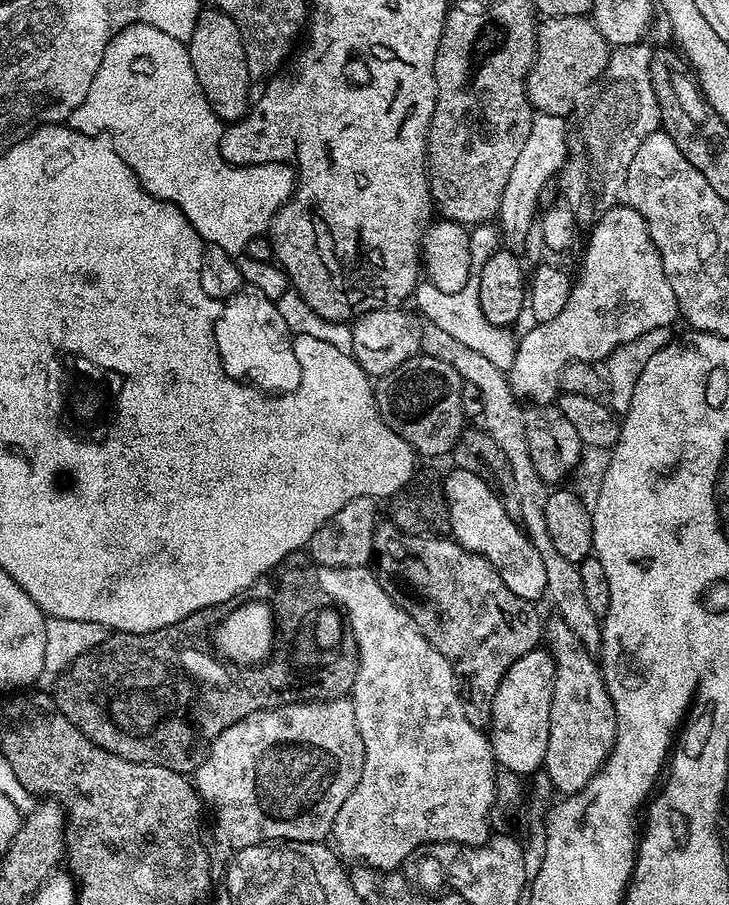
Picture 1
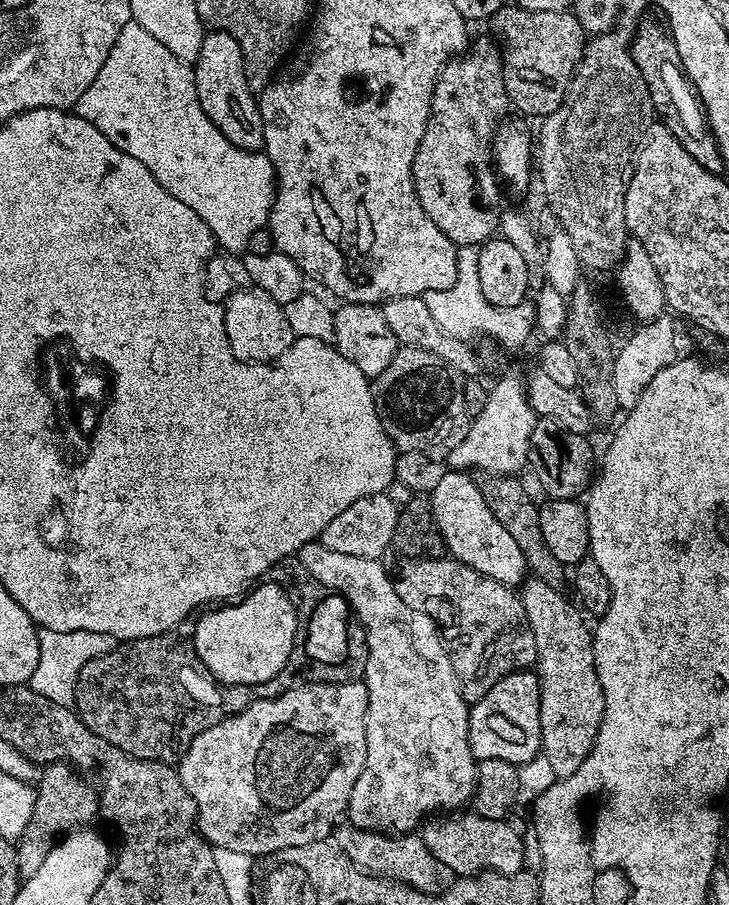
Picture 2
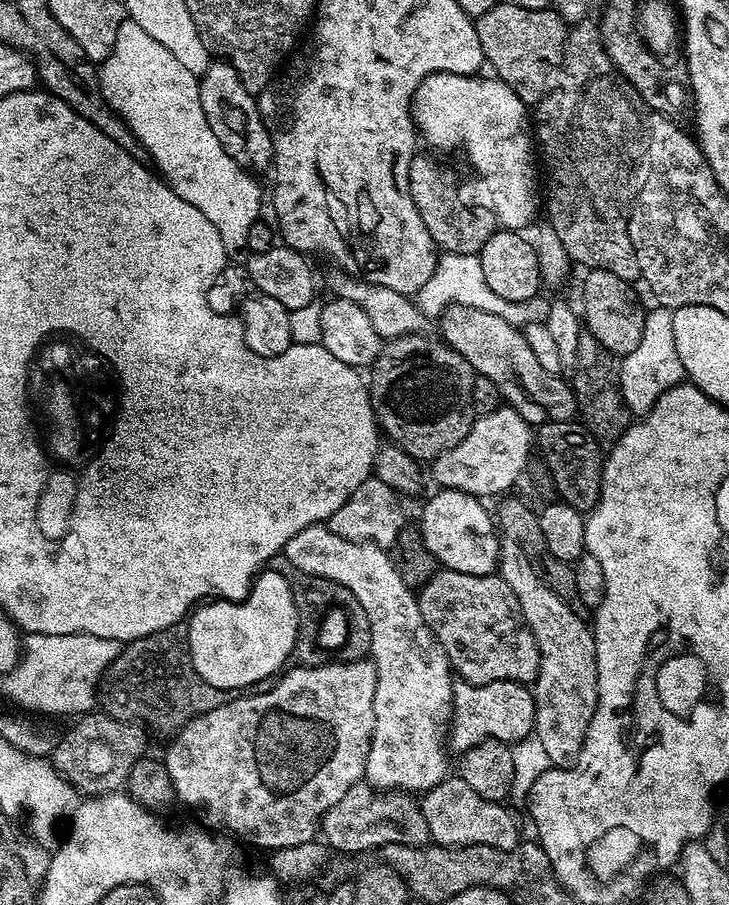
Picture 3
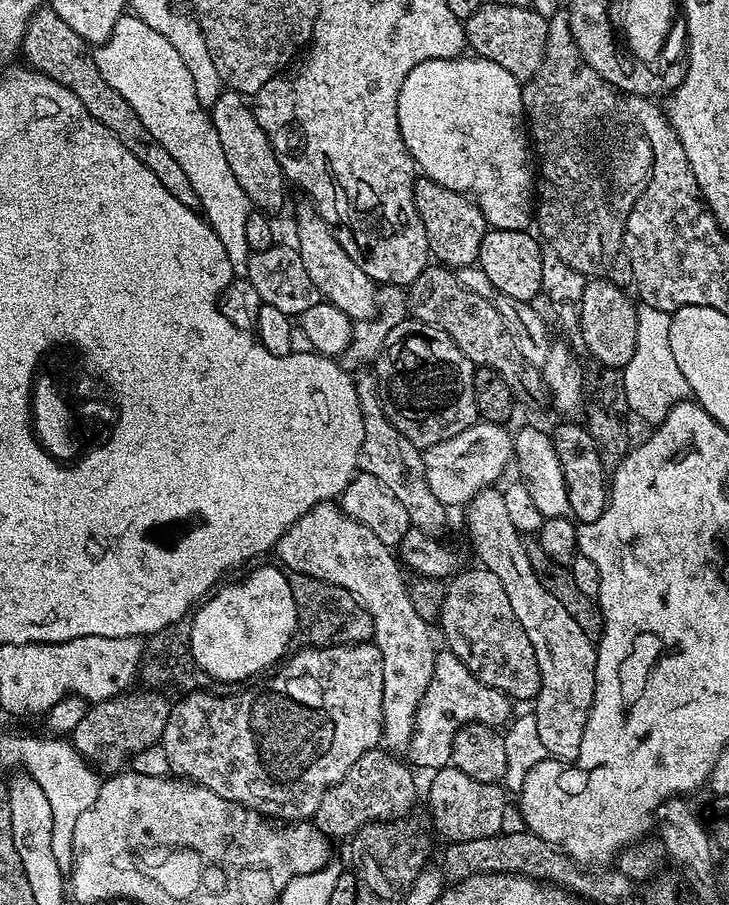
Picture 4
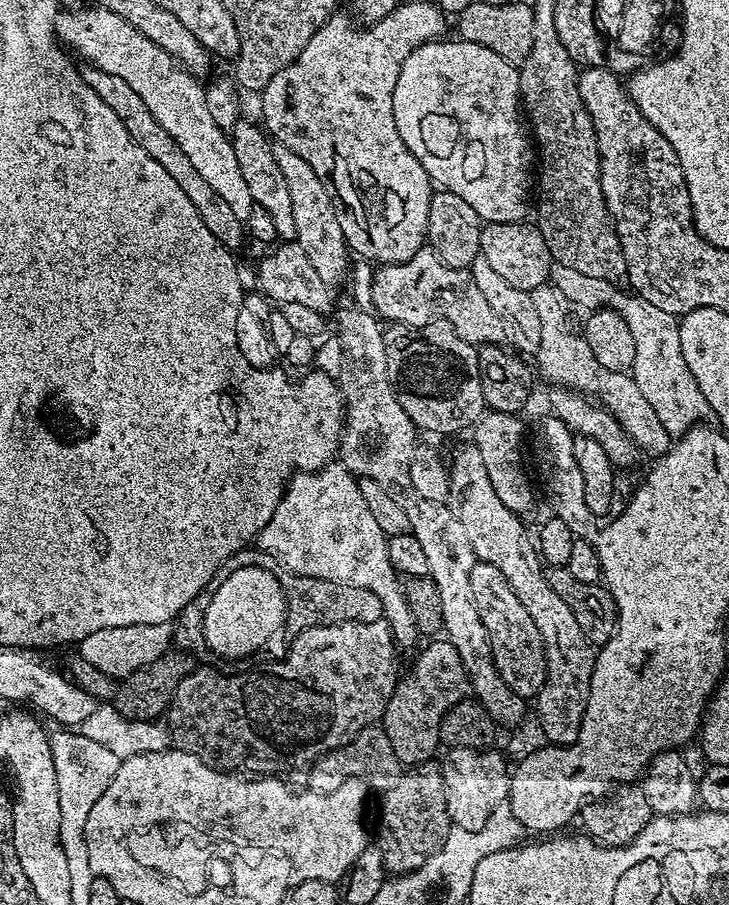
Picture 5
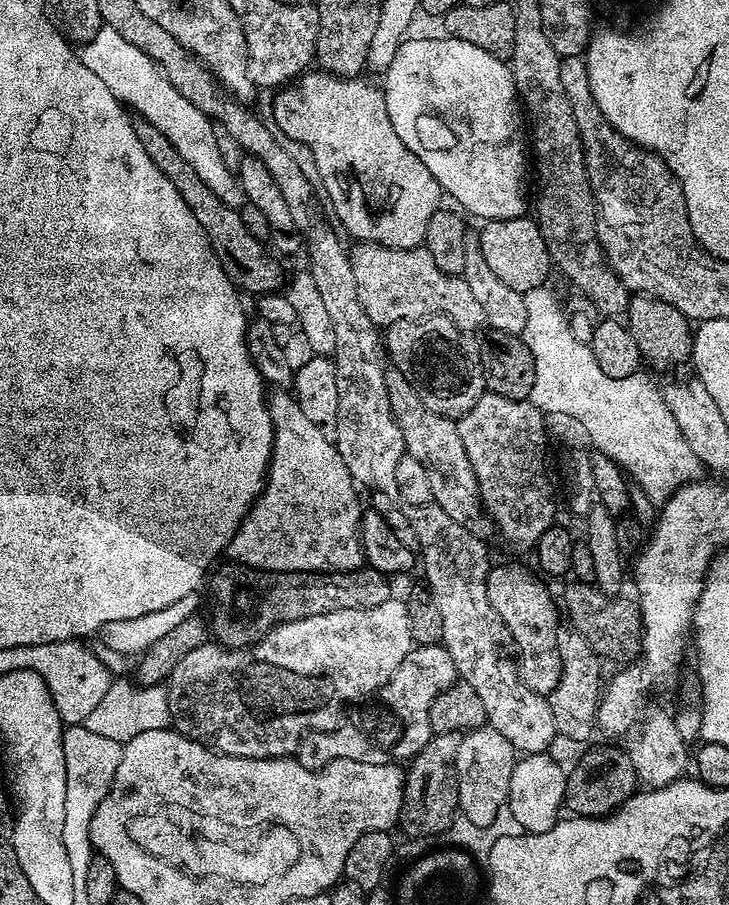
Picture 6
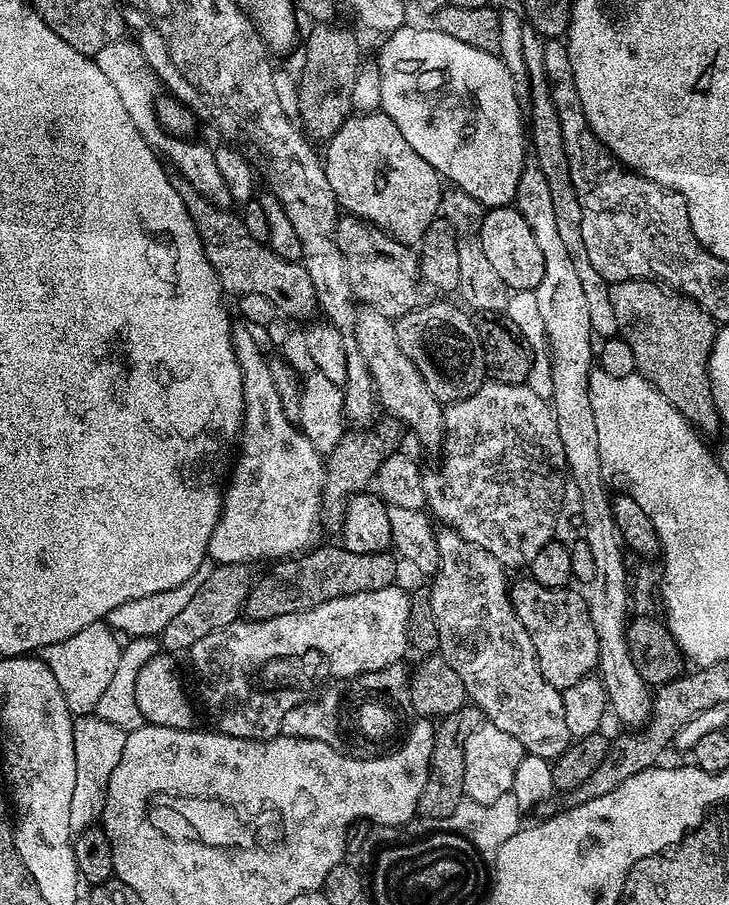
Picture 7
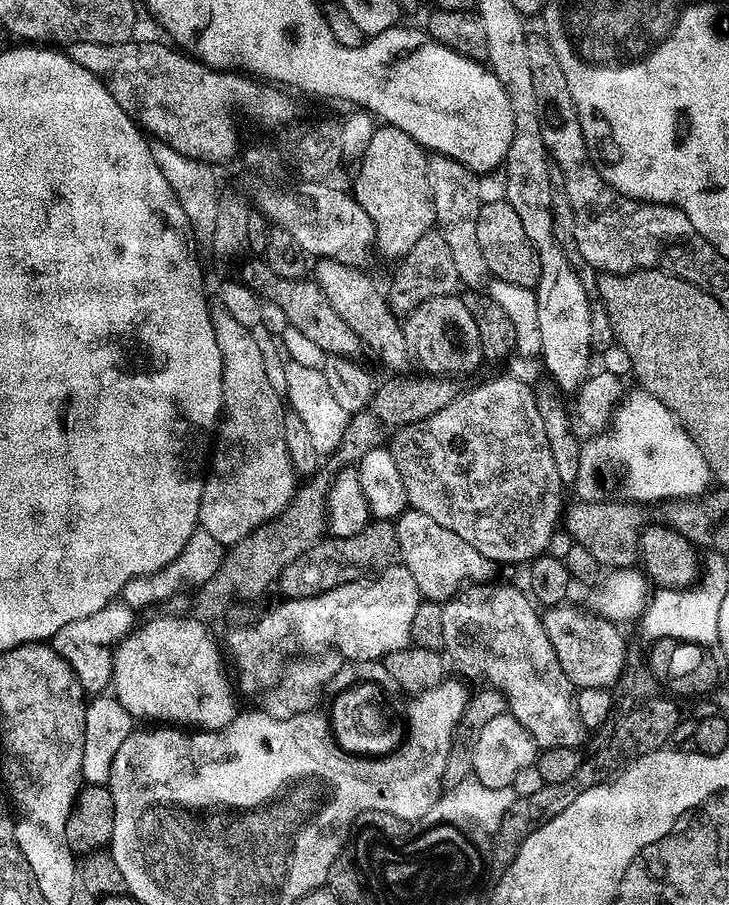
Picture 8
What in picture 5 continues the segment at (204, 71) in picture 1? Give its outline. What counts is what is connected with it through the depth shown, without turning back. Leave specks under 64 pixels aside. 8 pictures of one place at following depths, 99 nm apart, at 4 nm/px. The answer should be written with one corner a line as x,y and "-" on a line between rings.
241,118
232,127
230,139
234,146
234,159
238,161
242,179
250,190
253,205
270,214
270,222
274,222
274,230
281,241
292,242
296,239
296,231
294,213
290,207
290,190
286,187
286,178
282,178
282,170
278,170
278,164
274,162
273,143
265,129
259,123
256,124
251,124
247,118

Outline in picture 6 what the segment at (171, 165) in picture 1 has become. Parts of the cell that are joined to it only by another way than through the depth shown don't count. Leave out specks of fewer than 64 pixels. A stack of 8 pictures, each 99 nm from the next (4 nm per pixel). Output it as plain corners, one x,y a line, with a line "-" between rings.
102,26
98,34
94,34
92,41
79,45
78,55
86,70
98,74
98,78
106,82
110,94
121,97
123,103
137,117
158,126
158,130
162,130
162,134
166,134
166,138
174,142
174,150
178,150
178,154
182,154
182,158
186,158
186,162
194,166
198,178
202,178
202,182
206,182
206,186
210,186
210,190
218,194
218,198
222,198
226,206
239,210
246,203
235,171
226,166
226,162
222,162
222,150
218,150
218,138
213,121
209,120
206,114
202,114
198,106
182,98
182,94
178,94
178,90
170,86
164,71
146,54
142,54
138,46
126,42
126,38
118,34
118,30

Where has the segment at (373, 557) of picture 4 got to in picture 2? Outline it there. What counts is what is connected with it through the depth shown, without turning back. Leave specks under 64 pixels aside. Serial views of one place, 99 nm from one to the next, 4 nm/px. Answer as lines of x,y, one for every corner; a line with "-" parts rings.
319,542
302,546
298,555
305,571
317,582
345,597
355,619
365,628
369,648
362,677
368,691
366,762
348,799
346,816
352,819
349,820
351,827
364,828
368,832
408,834
419,829
422,821
433,814
463,809
467,805
464,803
473,799
476,790
478,761
473,758
468,741
470,705
462,698
460,683
456,681
454,666
450,666
450,658
439,631
433,630
427,619
412,612
410,606
398,598
393,577
388,577
380,560
354,558
354,554
337,554
330,550
330,546

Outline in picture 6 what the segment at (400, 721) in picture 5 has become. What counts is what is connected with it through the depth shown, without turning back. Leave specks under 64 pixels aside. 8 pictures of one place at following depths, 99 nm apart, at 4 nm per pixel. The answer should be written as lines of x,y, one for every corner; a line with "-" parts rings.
443,643
416,644
414,655
405,660
404,665
380,689
379,699
382,698
388,703
387,707
400,717
402,725
402,738
390,748
390,756
393,761
408,762
413,756
420,753
422,746
434,734
428,717
430,702
434,702
434,698
442,690
446,690
451,684
455,684
457,679
456,667

